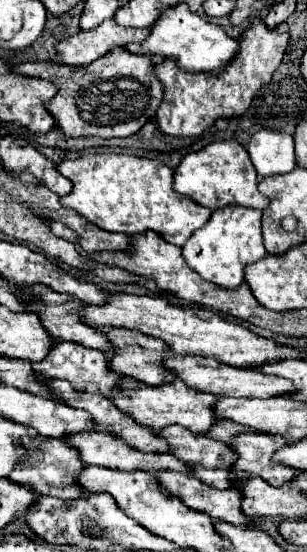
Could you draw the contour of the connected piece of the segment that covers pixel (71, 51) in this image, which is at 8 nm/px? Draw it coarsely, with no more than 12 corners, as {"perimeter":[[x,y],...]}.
{"perimeter":[[112,18],[56,42],[62,64],[86,66],[116,46],[142,42],[148,28]]}

